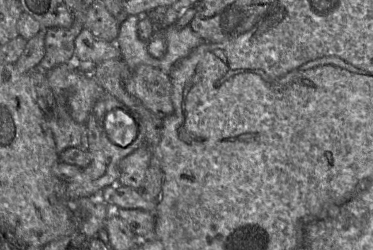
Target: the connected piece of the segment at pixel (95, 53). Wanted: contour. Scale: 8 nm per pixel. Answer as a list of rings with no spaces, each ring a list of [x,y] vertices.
[[[85,26],[75,39],[75,57],[77,64],[90,68],[106,60],[122,59],[115,42],[94,37]]]

